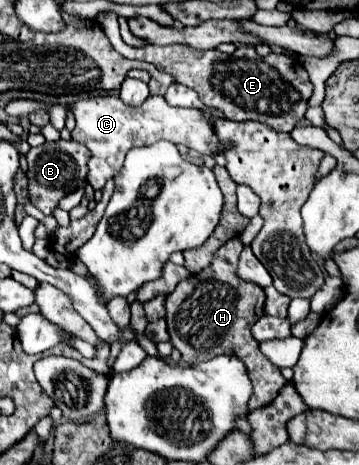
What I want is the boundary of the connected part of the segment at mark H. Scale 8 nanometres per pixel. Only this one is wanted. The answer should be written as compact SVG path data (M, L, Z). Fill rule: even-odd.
M232 239L220 247L212 265L198 275L192 275L192 279L178 283L174 293L166 297L164 307L170 341L174 349L180 351L182 361L200 363L218 355L234 355L244 363L244 367L248 367L254 387L248 411L256 411L270 405L288 381L282 377L280 369L260 353L258 343L250 333L252 325L264 315L264 289L236 279L236 265L242 247L240 239Z

